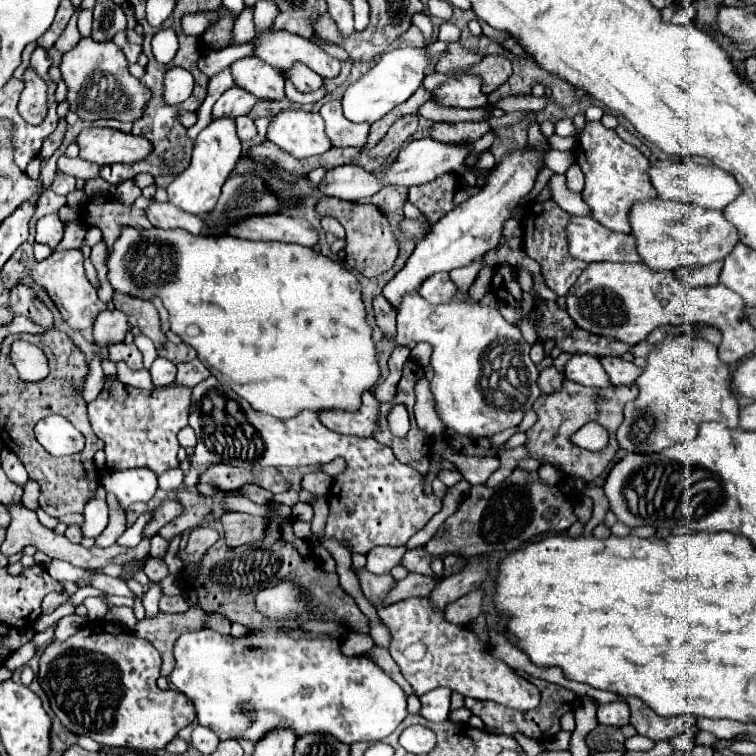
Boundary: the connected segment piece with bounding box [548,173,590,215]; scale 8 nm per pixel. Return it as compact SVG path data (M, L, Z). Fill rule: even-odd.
M554 173L548 181L548 187L552 191L552 197L556 199L556 203L568 211L570 215L590 215L588 213L588 205L584 203L584 199L578 195L578 193L572 193L566 189L566 183L564 183L564 175L558 175Z

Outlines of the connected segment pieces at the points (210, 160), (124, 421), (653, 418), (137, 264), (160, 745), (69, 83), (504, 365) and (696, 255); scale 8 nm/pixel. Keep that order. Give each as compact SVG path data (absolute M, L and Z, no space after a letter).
M218 117L214 119L206 129L202 129L196 137L194 149L192 152L190 167L180 173L170 185L168 185L168 201L188 213L194 215L204 215L208 211L214 209L218 197L220 197L220 189L224 185L224 181L228 179L230 171L234 169L234 165L238 163L242 153L242 145L240 139L236 135L236 121L234 117Z
M106 377L98 397L88 403L92 431L104 441L104 451L110 469L146 467L156 475L180 467L178 461L178 431L188 425L190 389L166 389L166 399L158 399L154 391L124 385L116 377Z
M676 335L662 341L660 345L654 345L654 351L646 357L646 367L642 375L636 379L640 395L624 409L624 423L618 429L620 447L636 453L654 453L662 451L664 447L694 439L698 425L704 421L720 421L726 427L738 427L738 399L726 387L728 377L730 367L720 361L718 349L702 337Z
M124 227L122 235L114 241L112 251L108 255L108 283L130 297L154 299L158 297L170 315L170 329L182 337L184 343L192 345L198 353L198 359L206 363L208 371L224 385L232 387L240 397L244 397L256 411L272 415L276 419L290 419L298 411L322 411L322 409L346 409L356 411L360 407L362 391L368 391L380 377L376 351L372 343L372 329L366 323L366 311L360 297L360 281L356 275L330 257L320 255L314 249L298 247L292 243L274 243L274 241L248 241L230 235L214 237L214 235L190 235L188 231L168 231L160 227L150 227L146 231L138 231L136 227Z
M90 621L66 641L52 641L42 651L38 681L50 699L52 711L72 733L88 735L102 747L158 751L164 749L182 727L196 719L196 711L180 691L162 691L156 685L160 677L160 653L150 641L124 629L126 627L110 621Z
M82 37L78 45L62 55L60 63L62 81L68 87L66 103L82 121L94 119L118 119L134 121L142 115L142 107L150 97L150 91L140 85L136 77L128 73L128 61L114 43L98 43L90 37Z
M462 291L446 305L430 305L418 293L406 295L398 309L396 343L408 345L410 341L428 341L434 347L432 367L436 373L430 381L430 391L436 403L434 409L444 427L458 435L490 437L508 427L516 427L540 395L540 389L536 385L538 371L528 357L530 343L524 341L520 329L516 325L510 325L494 307L480 307L478 303L472 303L470 297Z
M660 197L646 199L646 203L634 203L630 209L630 225L630 235L636 241L638 255L652 271L674 271L678 267L708 265L712 261L724 259L738 243L738 231L722 215L722 211L664 201Z

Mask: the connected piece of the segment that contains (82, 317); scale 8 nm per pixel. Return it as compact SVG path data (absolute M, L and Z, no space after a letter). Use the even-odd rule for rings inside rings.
M66 249L66 251L54 251L52 255L48 255L42 261L36 261L30 267L30 277L34 279L36 285L40 285L50 299L54 301L54 305L58 307L58 311L62 313L62 319L72 327L72 329L86 329L92 327L96 321L96 315L100 311L106 309L106 303L102 303L96 295L96 289L90 285L90 281L86 279L84 273L84 255L80 249Z

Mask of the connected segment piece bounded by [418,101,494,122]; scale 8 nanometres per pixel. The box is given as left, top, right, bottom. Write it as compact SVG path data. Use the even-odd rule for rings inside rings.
M428 101L420 109L418 113L435 121L480 121L486 114L491 114L494 107L476 108L476 109L460 109L460 108L444 108L434 101Z

